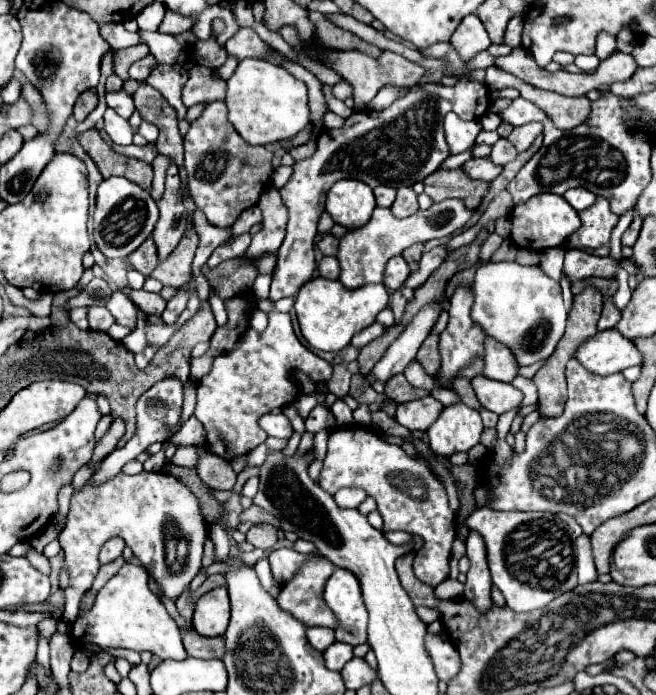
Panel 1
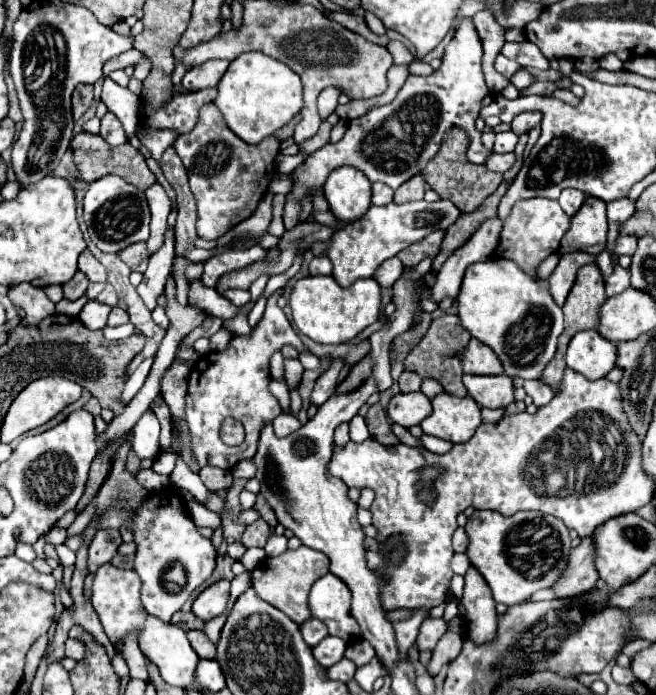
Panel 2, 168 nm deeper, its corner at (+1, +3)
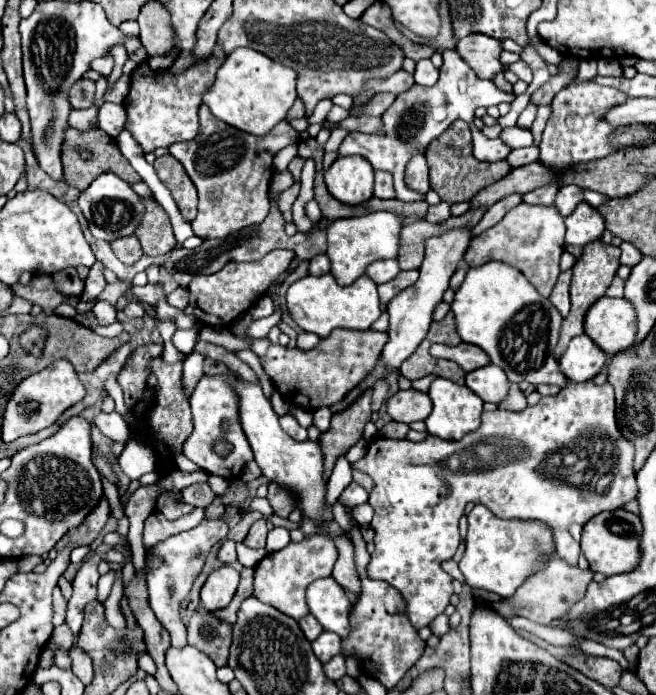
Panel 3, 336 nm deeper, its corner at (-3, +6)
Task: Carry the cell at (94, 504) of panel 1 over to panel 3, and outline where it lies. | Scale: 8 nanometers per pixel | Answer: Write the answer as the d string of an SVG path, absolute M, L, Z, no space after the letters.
M206 520L204 530L194 528L186 532L178 532L162 542L158 542L152 552L148 554L148 564L146 564L146 584L148 584L148 602L150 608L154 610L156 618L160 624L168 630L172 644L174 646L184 646L186 644L186 624L180 618L180 606L186 600L186 596L192 590L194 580L204 568L206 556L210 554L212 546L222 542L228 534L228 524L225 521Z

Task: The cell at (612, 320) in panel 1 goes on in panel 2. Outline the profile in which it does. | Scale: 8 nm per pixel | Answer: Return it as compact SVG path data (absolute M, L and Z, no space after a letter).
M604 249L602 253L598 253L598 255L596 255L596 263L598 263L602 275L608 279L610 273L612 273L612 269L614 269L614 265L612 265L612 257L610 257L610 251Z

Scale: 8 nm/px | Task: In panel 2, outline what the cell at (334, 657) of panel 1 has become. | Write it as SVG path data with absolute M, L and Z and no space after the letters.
M324 637L324 641L320 641L312 649L314 659L326 669L332 667L334 663L338 663L344 657L344 651L346 651L346 643L340 641L340 637Z

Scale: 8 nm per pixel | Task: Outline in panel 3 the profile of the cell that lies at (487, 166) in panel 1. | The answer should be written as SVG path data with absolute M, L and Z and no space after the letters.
M530 146L530 148L520 148L520 150L512 150L506 158L506 162L512 166L512 168L518 168L518 166L526 166L534 160L538 160L538 148L536 146Z

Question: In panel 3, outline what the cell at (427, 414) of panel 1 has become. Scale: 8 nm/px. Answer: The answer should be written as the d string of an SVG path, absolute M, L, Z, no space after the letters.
M414 388L400 390L388 400L388 414L396 422L416 422L426 420L432 412L432 402L426 392L418 392Z

